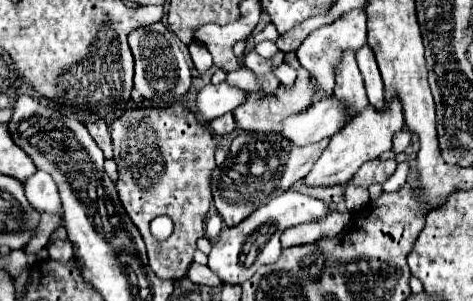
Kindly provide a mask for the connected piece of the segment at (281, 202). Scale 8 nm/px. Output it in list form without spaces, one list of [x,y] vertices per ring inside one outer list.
[[[287,190],[281,196],[273,198],[269,204],[257,208],[251,216],[247,216],[243,222],[231,228],[223,228],[219,234],[217,244],[213,244],[213,250],[209,254],[209,268],[225,282],[225,284],[243,284],[249,280],[263,264],[273,264],[279,258],[279,236],[297,224],[321,220],[327,214],[329,206],[321,200]]]

